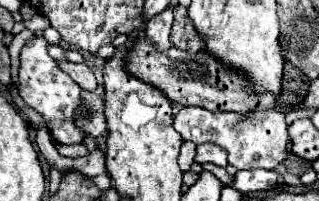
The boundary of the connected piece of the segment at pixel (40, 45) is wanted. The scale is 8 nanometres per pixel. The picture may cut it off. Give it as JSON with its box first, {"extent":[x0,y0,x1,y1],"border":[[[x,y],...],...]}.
{"extent":[18,37,84,145],"border":[[[32,37],[20,53],[20,75],[18,75],[18,93],[24,99],[26,105],[30,105],[34,111],[38,111],[46,127],[50,131],[52,141],[72,145],[72,143],[82,143],[84,135],[82,131],[76,131],[74,127],[74,109],[80,105],[80,87],[56,65],[56,61],[46,53],[48,41],[44,37]]]}

